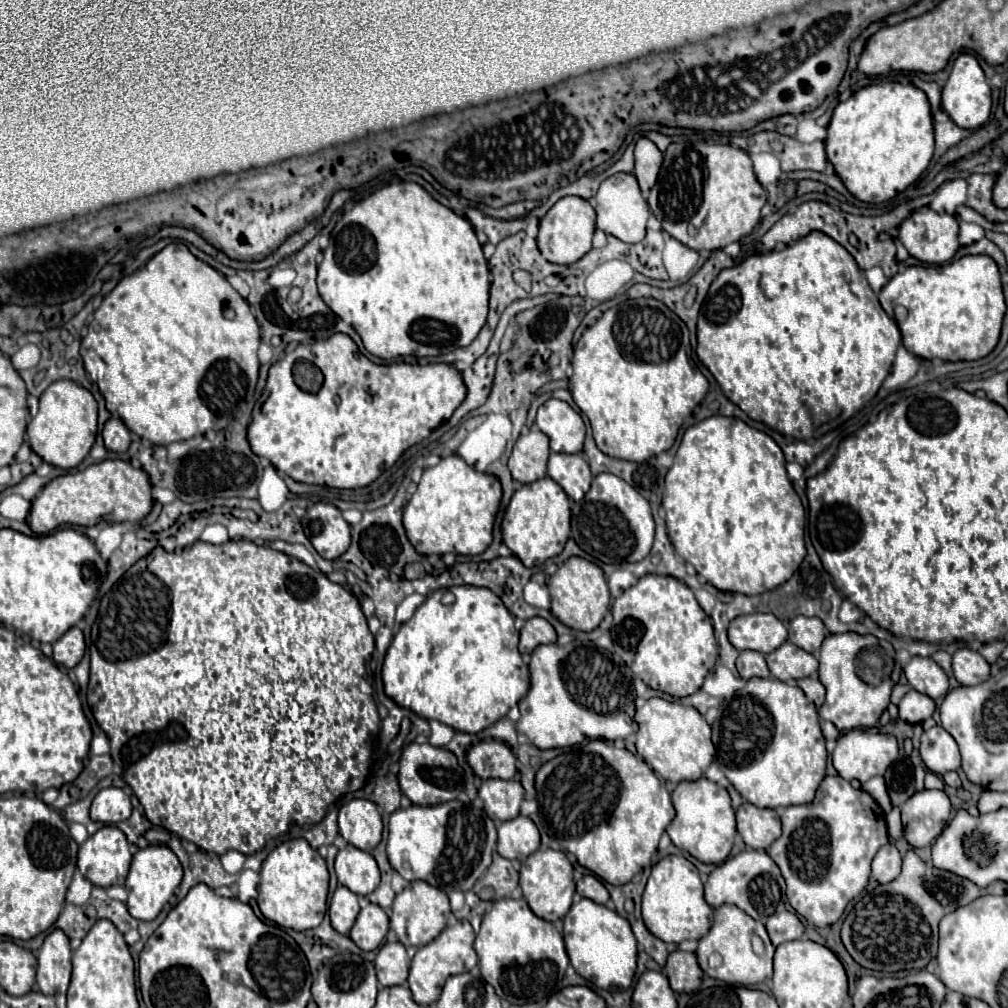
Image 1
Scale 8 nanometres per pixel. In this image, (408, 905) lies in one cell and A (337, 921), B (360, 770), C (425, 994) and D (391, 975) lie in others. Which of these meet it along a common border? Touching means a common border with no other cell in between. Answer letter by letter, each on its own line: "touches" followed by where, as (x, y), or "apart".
A: apart
B: apart
C: touches (433, 938)
D: touches (402, 944)

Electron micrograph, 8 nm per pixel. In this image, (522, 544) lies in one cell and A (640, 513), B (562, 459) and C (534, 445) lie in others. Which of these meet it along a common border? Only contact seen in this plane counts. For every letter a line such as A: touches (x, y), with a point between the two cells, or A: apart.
A: touches (570, 519)
B: touches (561, 487)
C: touches (533, 480)

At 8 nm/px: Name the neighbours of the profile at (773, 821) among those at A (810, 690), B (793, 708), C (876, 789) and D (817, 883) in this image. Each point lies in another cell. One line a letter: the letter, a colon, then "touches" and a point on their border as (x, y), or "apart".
A: apart
B: touches (759, 806)
C: apart
D: touches (781, 831)

